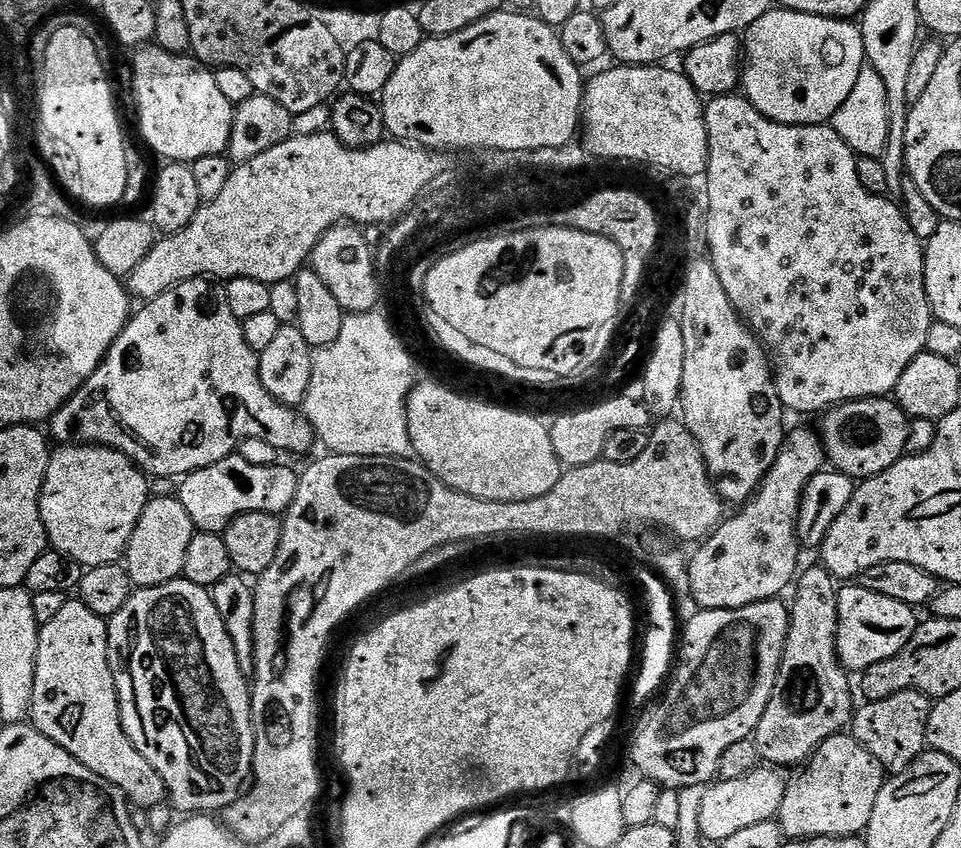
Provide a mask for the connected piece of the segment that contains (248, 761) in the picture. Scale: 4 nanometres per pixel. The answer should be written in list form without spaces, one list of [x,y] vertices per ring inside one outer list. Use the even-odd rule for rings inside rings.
[[[183,578],[153,588],[136,588],[126,606],[122,606],[122,610],[118,610],[118,614],[114,614],[108,620],[108,661],[116,683],[122,726],[132,745],[142,754],[142,758],[146,758],[146,762],[150,762],[150,766],[158,770],[172,808],[177,813],[184,812],[180,814],[220,814],[235,800],[239,800],[252,774],[252,759],[256,745],[256,735],[252,729],[252,693],[246,673],[238,666],[234,642],[230,634],[226,634],[222,614],[218,614],[218,606],[214,606],[211,591]]]

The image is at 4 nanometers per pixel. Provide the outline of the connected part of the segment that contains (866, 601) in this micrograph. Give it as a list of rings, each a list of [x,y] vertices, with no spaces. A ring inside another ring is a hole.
[[[859,586],[841,587],[839,594],[836,652],[849,673],[863,674],[870,666],[886,662],[886,658],[894,658],[894,654],[898,654],[898,650],[902,650],[902,646],[906,646],[916,633],[918,612],[906,602],[874,594],[874,590]]]

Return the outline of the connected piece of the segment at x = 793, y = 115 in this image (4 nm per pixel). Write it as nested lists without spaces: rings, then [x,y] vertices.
[[[770,10],[742,36],[742,92],[766,118],[779,124],[828,124],[850,98],[858,74],[866,67],[862,34],[852,20],[832,20],[805,12]]]

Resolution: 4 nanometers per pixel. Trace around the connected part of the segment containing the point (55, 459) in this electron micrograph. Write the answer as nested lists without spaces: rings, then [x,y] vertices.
[[[69,444],[57,447],[52,452],[52,457],[48,463],[46,478],[44,479],[42,494],[40,495],[40,513],[42,514],[42,522],[46,526],[49,545],[55,551],[70,557],[74,562],[84,565],[85,569],[117,563],[123,557],[124,553],[128,551],[128,543],[134,534],[134,526],[138,526],[138,518],[142,518],[142,510],[146,510],[146,506],[148,505],[150,499],[148,483],[150,483],[149,477],[141,472],[137,464],[129,456],[113,448],[102,448],[98,444]]]

